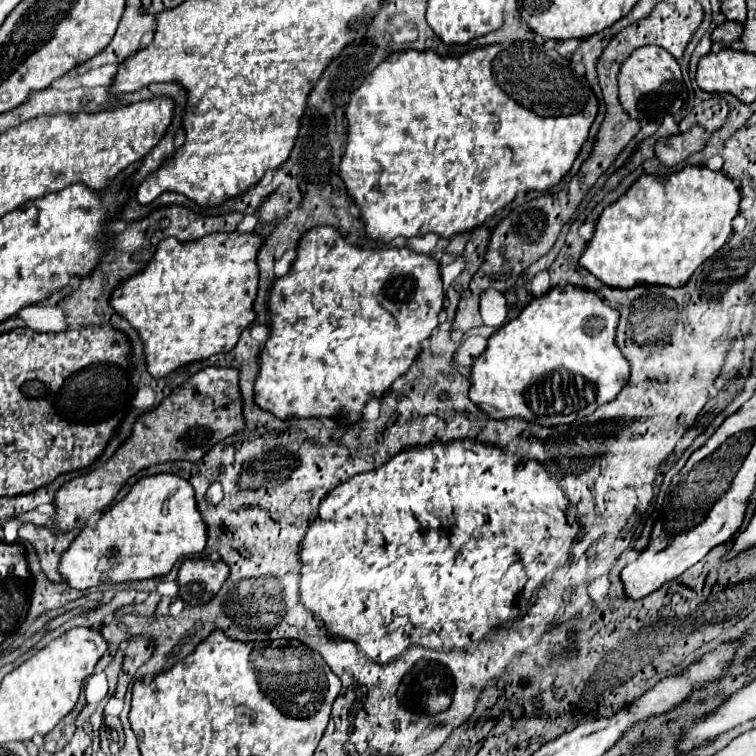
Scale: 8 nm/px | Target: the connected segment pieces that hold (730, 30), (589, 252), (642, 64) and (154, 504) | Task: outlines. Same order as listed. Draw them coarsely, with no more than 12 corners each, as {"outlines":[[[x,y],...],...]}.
{"outlines":[[[742,23],[718,25],[712,39],[730,45],[744,33]],[[724,171],[642,175],[580,265],[604,285],[684,287],[732,235]],[[662,47],[634,51],[620,69],[632,119],[686,113],[678,61]],[[142,477],[62,555],[74,589],[204,551],[194,487]]]}

